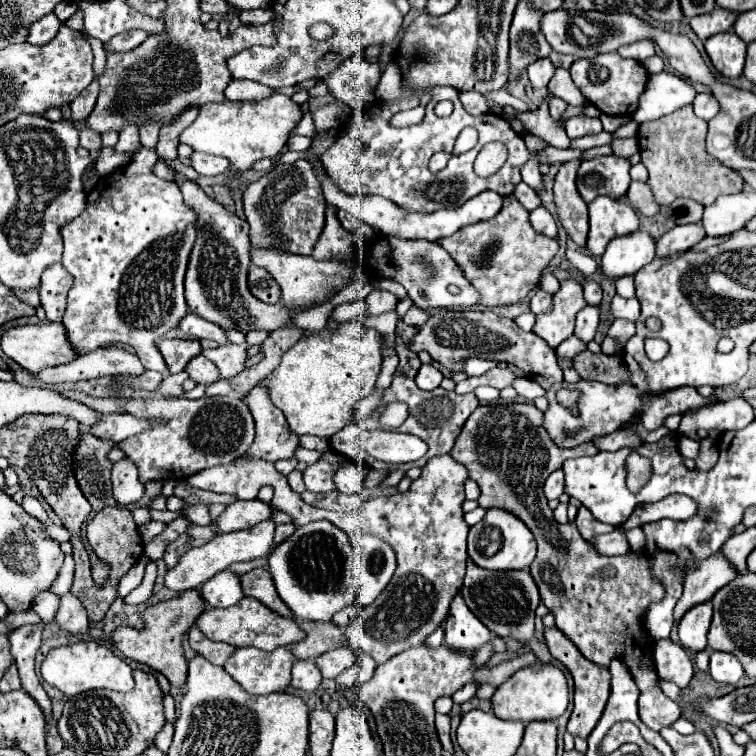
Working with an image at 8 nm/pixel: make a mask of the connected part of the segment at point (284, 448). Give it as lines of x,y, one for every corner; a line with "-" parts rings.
254,386
246,398
246,404
256,420
256,440
248,454
270,462
294,458
294,452
300,446
298,436
288,428
284,414
272,404
268,390

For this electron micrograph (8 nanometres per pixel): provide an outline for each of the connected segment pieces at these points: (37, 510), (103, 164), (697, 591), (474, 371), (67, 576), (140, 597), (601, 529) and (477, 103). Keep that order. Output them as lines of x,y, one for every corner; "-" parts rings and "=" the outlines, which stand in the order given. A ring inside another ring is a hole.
26,494
26,496
24,496
24,502
22,502
22,506
24,506
24,510
26,510
30,516
38,518
40,522
48,522
48,514
46,514
46,510
42,508
40,500
36,500
34,496
=
102,148
100,156
96,160
96,168
98,168
100,176
108,176
116,168
128,164
130,158
132,158
132,154
118,154
118,152
114,152
114,148
=
716,552
708,560
704,560
696,570
692,570
686,576
684,594
674,608
674,624
678,624
682,616
696,604
712,600
712,596
734,578
736,578
736,570
722,556
722,552
=
472,356
472,358
468,358
468,360
466,360
464,372
466,372
468,376
480,376
480,374
488,372
488,370
490,370
490,368
494,368
494,366
496,366
496,362
494,362
494,360
482,360
482,358
=
66,556
50,592
54,592
56,596
64,596
66,592
70,592
70,586
72,586
72,576
74,576
74,560
72,556
=
150,560
148,566
146,566
146,574
144,574
144,580
138,588
134,588
124,600
126,604
142,604
146,602
152,594
154,594
154,582
156,582
156,564
=
584,506
578,508
576,528
578,528
578,532
582,534
584,540
592,540
596,534
604,534
604,532
612,532
612,530
614,530
614,526
608,526
608,524
598,522
598,520
588,512
588,508
584,508
=
473,91
459,93
459,99
465,110
474,116
488,113
489,108
481,94

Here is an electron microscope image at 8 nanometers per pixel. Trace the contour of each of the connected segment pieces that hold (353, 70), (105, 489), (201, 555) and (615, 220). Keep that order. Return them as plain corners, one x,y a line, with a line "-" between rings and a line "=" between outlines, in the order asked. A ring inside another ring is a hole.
354,56
328,76
326,86
336,100
354,110
362,110
376,102
374,88
378,86
382,72
384,66
380,62
372,64
362,56
=
90,432
80,434
80,444
74,452
74,476
84,492
86,500
92,504
92,514
106,506
118,506
112,496
110,470
112,464
106,454
112,450
110,440
100,440
=
264,520
250,530
240,530
240,532
232,532
232,534
218,534
208,544
204,544
200,548
190,548
184,556
180,556
178,564
166,572
164,584
166,584
166,588
170,588
174,592
200,588
206,580
210,580
214,574
226,570
234,562
248,562
248,560
266,556
268,548
272,546
272,540
274,540
274,522
272,520
=
598,196
592,204
588,204
588,212
590,212
590,232
586,250
594,258
600,258
604,254
604,248
612,238
626,236
638,230
636,210
622,200

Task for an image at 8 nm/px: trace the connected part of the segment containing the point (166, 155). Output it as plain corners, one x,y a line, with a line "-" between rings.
192,108
184,114
180,114
180,120
174,122
172,126
166,126
166,128
160,128
160,142
158,142
158,156
160,159
174,160
178,158
176,154
176,148
178,148
178,136
182,134
182,130
198,116
198,108

